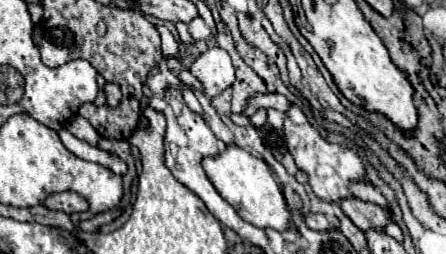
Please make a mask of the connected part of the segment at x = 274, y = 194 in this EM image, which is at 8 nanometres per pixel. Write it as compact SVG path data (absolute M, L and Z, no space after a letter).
M228 146L226 152L220 152L218 158L204 158L202 166L204 166L210 182L220 192L220 196L226 202L230 202L232 206L236 206L238 214L246 222L252 222L258 228L274 228L278 232L294 228L292 212L286 204L286 198L264 160L254 158L244 148Z

